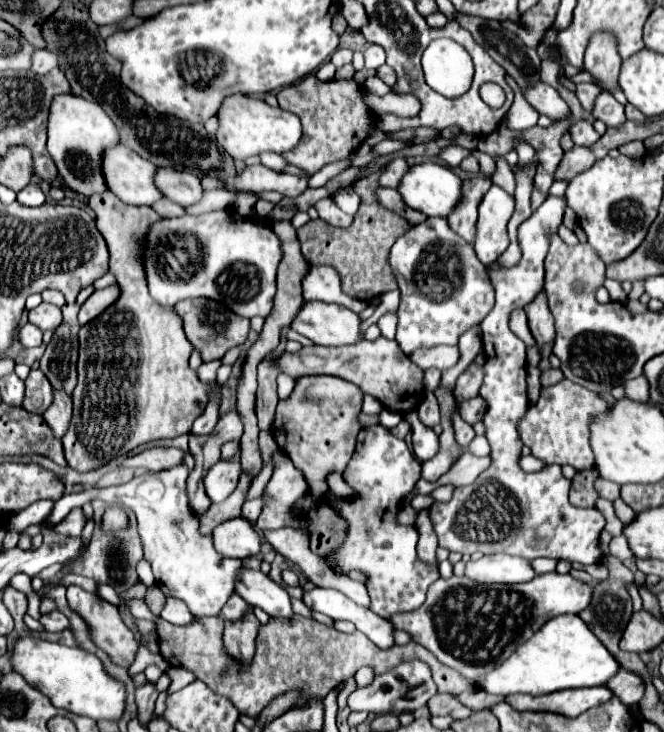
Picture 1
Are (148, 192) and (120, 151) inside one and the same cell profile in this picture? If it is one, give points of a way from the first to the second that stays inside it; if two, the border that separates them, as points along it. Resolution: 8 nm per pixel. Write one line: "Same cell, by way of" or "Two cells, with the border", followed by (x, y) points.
Same cell, by way of (136, 172)

